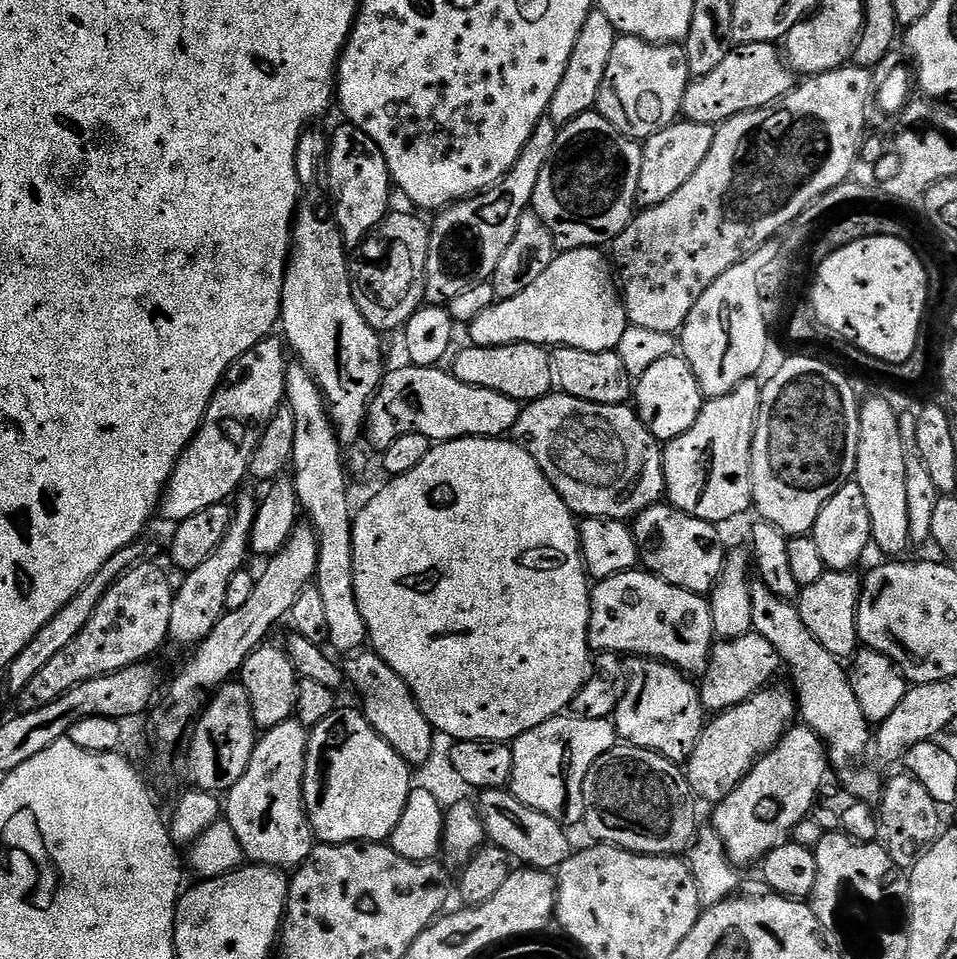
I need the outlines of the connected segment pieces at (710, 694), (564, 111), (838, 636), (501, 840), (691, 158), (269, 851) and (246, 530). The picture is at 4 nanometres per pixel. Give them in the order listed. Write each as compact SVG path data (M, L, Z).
M755 630L747 632L737 640L720 640L713 643L712 655L708 658L708 669L699 681L700 700L709 713L719 714L752 699L761 688L773 683L772 675L781 671L780 655Z
M594 10L586 18L582 34L578 34L578 42L574 42L574 54L570 54L566 74L562 74L562 82L548 107L547 119L557 126L563 126L596 108L602 78L606 78L606 62L610 62L617 35L616 27L610 22L610 18L606 18L604 12Z
M826 570L818 582L810 582L810 586L800 589L795 606L800 612L802 622L806 622L806 630L814 634L829 654L841 662L851 661L861 647L858 634L858 602L860 601L861 577L855 571L833 572Z
M490 788L479 793L478 811L480 821L484 824L485 837L495 847L508 853L513 861L529 868L545 870L559 869L574 851L574 845L568 841L565 825L554 818L518 802L511 791L503 788Z
M681 119L643 141L644 153L642 154L642 174L638 178L637 205L641 209L653 208L666 202L666 198L674 198L674 193L682 190L686 182L690 182L694 170L698 170L706 154L710 154L710 146L714 146L716 130L715 124Z
M293 718L267 729L257 739L246 774L228 789L223 815L234 826L245 857L253 865L295 870L314 847L308 811L304 809L304 771L309 729Z
M247 490L241 491L235 497L232 510L232 525L226 532L226 538L214 550L214 554L202 566L193 572L187 573L184 580L175 589L170 610L170 630L168 640L176 643L180 648L195 649L214 630L226 611L226 589L230 586L230 578L238 574L245 567L250 557L251 530L254 526L258 500L251 496Z

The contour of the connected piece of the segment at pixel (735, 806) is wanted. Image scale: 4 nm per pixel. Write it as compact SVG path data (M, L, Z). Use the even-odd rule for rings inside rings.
M807 726L789 727L784 736L769 752L742 778L738 787L727 796L721 804L715 805L710 821L711 827L715 829L718 838L721 839L724 852L728 859L737 866L752 864L763 861L770 850L785 843L793 835L795 827L803 820L809 819L812 803L824 784L824 775L830 772L828 754L823 740Z

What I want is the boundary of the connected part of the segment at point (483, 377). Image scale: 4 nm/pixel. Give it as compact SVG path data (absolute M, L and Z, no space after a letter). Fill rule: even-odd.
M507 344L493 348L467 347L451 357L453 360L450 371L462 382L470 386L494 390L498 394L506 394L512 400L521 402L537 400L553 391L552 357L547 347L539 344Z

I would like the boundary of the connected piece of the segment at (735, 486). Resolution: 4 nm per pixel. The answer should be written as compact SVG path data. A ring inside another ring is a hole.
M753 378L742 382L733 392L725 396L705 399L698 414L698 422L678 438L663 445L664 453L664 490L667 503L679 512L690 514L702 522L724 526L727 520L740 516L753 507L752 502L752 443L756 433L756 419L760 413L762 384Z

